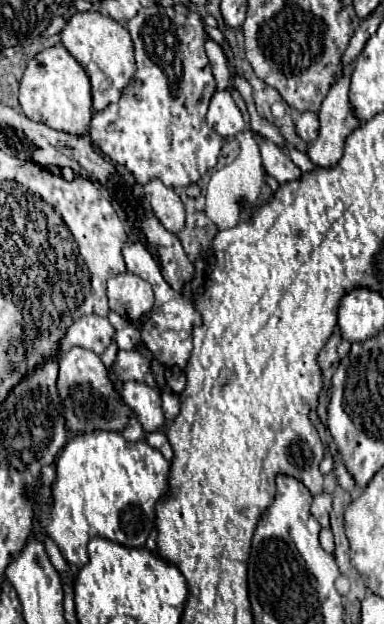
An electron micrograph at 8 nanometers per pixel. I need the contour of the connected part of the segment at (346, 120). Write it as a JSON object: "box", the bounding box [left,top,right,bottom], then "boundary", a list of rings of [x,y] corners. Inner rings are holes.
{"box":[307,64,361,168],"boundary":[[[345,64],[337,82],[333,82],[329,94],[325,96],[323,100],[323,106],[321,106],[321,112],[319,112],[319,122],[321,122],[321,128],[319,128],[319,138],[309,144],[309,150],[307,150],[307,156],[311,158],[311,162],[315,166],[321,166],[321,168],[329,168],[333,164],[337,164],[337,160],[341,158],[341,152],[343,152],[343,144],[345,144],[345,138],[349,136],[349,132],[355,130],[355,126],[361,124],[361,120],[355,116],[353,112],[353,106],[349,102],[349,84],[351,84],[351,72],[353,72],[353,64]]]}

